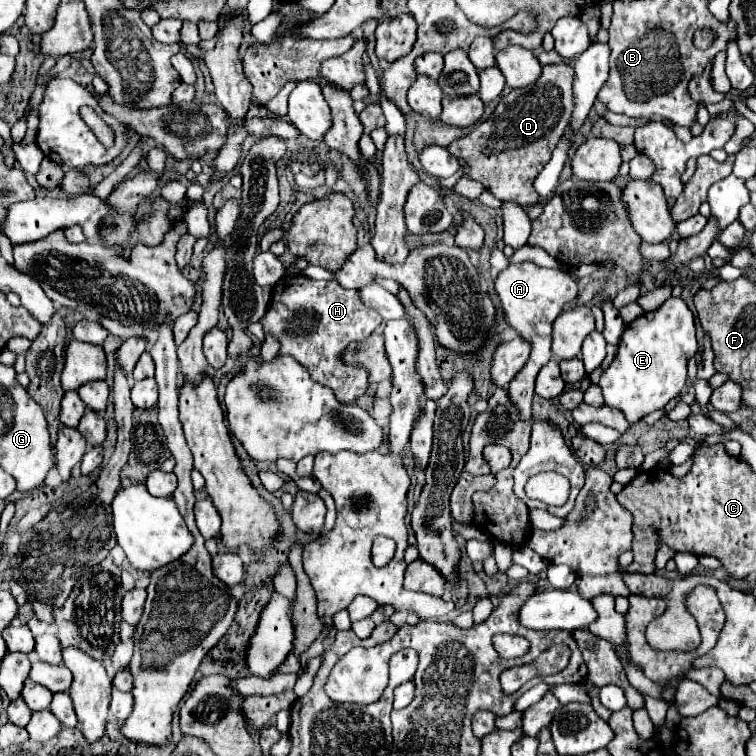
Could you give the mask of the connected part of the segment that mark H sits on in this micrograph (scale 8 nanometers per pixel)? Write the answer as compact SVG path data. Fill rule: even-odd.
M285 274L273 288L271 308L261 322L265 332L281 340L279 352L307 366L311 378L331 388L339 402L351 404L367 392L369 372L363 366L347 364L343 354L351 342L363 342L383 318L363 304L359 290L345 290L337 282L317 282L301 274Z

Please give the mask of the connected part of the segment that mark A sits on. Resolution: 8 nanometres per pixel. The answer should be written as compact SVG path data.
M533 262L509 264L495 280L495 294L501 302L507 324L531 344L531 354L527 364L519 370L519 374L509 384L511 400L519 406L523 418L531 418L531 398L535 394L535 378L539 370L553 358L551 354L551 324L563 312L565 304L569 304L577 296L577 282L565 270L541 268Z

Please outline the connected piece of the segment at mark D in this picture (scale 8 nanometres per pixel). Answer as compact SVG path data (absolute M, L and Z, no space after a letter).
M545 66L535 84L511 90L507 96L503 96L499 100L495 112L485 122L481 122L473 132L469 132L469 136L455 140L449 146L449 152L455 158L465 160L469 164L467 174L473 180L481 182L501 202L511 200L521 206L535 204L539 198L537 198L537 192L533 190L531 184L533 184L535 176L541 172L541 168L551 160L551 152L555 150L557 142L561 140L561 136L571 120L571 112L573 112L571 86L573 86L573 68L571 66Z

